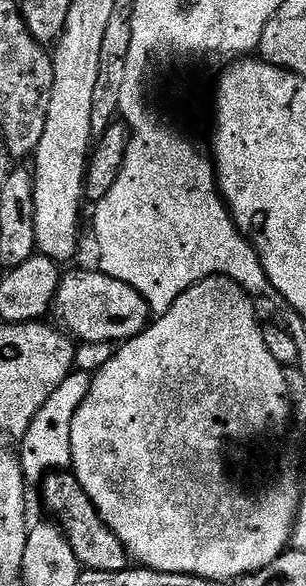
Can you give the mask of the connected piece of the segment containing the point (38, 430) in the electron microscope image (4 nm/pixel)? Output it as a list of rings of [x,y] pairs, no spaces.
[[[75,370],[70,373],[56,390],[52,390],[52,398],[40,406],[40,414],[32,418],[32,426],[28,426],[20,441],[20,459],[22,473],[27,485],[41,485],[42,479],[49,472],[60,472],[69,469],[74,463],[72,458],[72,418],[76,418],[76,410],[80,410],[80,402],[88,398],[91,373]]]

